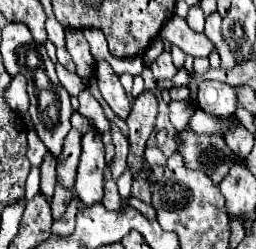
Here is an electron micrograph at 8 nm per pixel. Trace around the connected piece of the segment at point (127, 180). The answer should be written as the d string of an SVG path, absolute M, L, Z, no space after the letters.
M128 168L122 174L122 176L116 181L118 191L121 197L125 200L130 198L130 195L124 195L124 193L129 193L131 191L131 186L133 181L134 181L134 178Z

